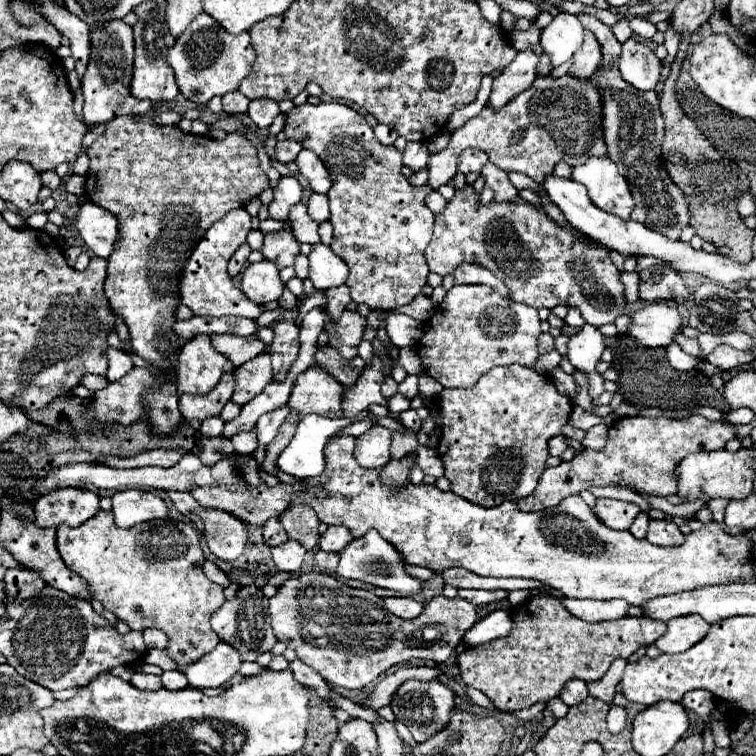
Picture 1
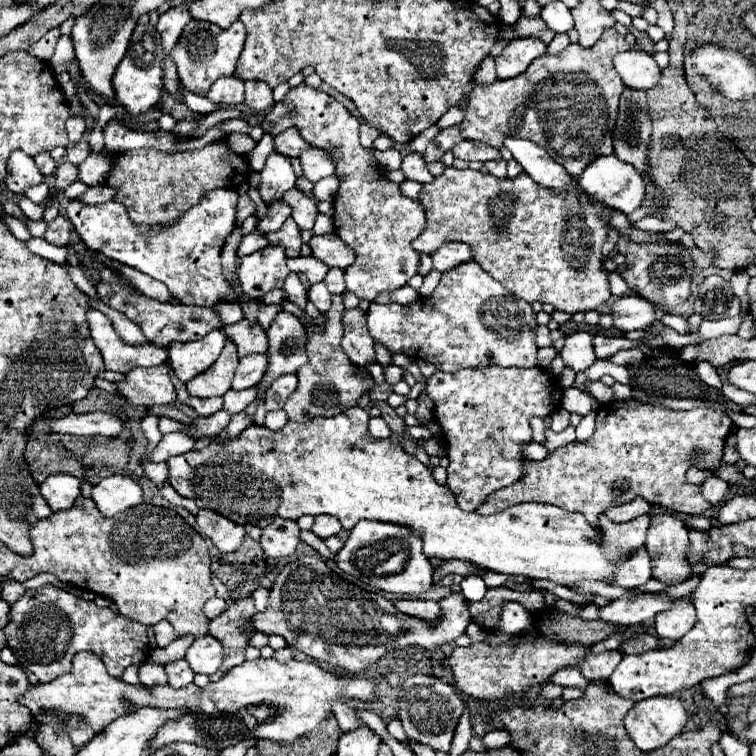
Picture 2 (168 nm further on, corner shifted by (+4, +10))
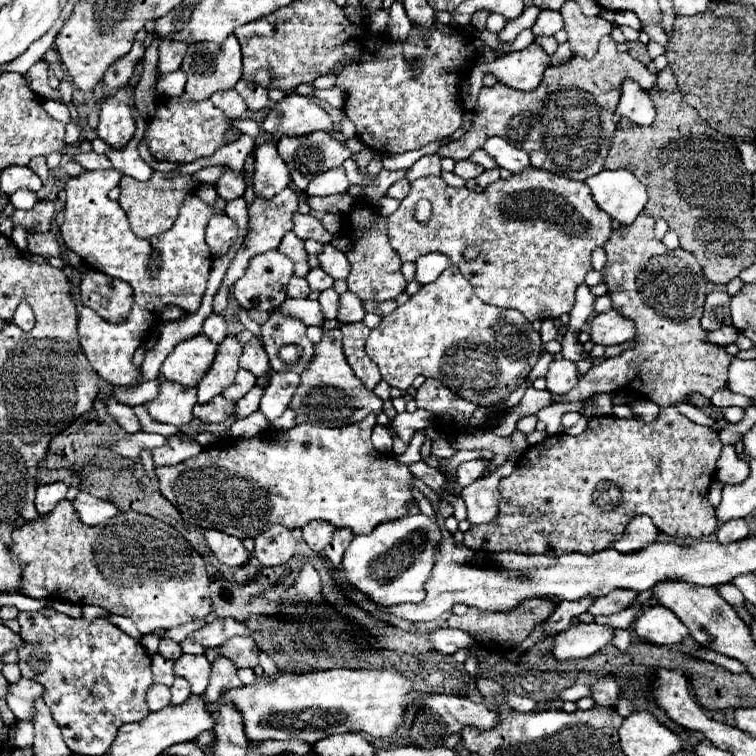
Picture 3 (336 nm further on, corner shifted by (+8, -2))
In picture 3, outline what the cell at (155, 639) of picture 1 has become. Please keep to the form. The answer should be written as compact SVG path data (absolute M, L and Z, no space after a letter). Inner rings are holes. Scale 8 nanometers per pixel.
M161 640L161 644L159 644L159 654L161 654L163 658L167 658L167 660L177 660L177 658L183 654L183 650L181 650L181 646L175 644L173 640Z

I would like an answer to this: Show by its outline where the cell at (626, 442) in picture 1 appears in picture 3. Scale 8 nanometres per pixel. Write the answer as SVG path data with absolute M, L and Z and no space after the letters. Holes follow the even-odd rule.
M673 406L663 408L653 424L645 424L637 418L623 420L615 416L593 416L583 434L547 436L541 444L525 450L513 474L503 478L499 484L503 500L495 520L471 526L471 530L463 534L463 540L471 550L487 552L505 550L547 556L559 556L565 552L593 554L613 548L613 540L621 538L629 520L641 514L649 516L659 532L671 538L711 536L717 528L717 518L707 500L707 490L715 480L715 462L721 448L723 446L713 428L691 422Z

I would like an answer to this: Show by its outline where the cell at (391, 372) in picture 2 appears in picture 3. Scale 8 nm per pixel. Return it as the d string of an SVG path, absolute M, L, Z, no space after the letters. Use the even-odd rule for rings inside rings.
M449 266L435 282L421 286L415 296L395 308L391 316L385 316L383 322L371 330L365 350L379 366L383 380L389 386L395 386L390 390L391 399L402 396L401 390L407 390L415 376L423 374L425 378L441 380L441 384L445 384L445 388L449 388L455 396L485 406L497 404L497 400L507 400L509 394L523 384L541 354L541 336L533 330L531 322L521 316L521 312L481 302L473 292L473 286L469 286L465 276L461 276L459 268Z

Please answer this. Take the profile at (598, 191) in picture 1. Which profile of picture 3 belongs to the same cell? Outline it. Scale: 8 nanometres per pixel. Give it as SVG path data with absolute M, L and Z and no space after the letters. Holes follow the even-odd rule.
M603 170L603 172L587 178L585 184L591 188L591 194L593 194L593 200L597 202L597 206L601 210L605 210L611 218L619 220L621 224L631 224L647 204L645 186L629 170Z

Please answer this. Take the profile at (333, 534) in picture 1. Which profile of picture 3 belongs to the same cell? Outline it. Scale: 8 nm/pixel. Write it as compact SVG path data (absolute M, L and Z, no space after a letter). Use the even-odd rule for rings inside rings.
M313 520L313 524L305 524L303 540L309 544L311 550L319 552L329 544L329 540L333 538L333 532L335 532L333 524L325 524L325 520L319 520L319 522Z

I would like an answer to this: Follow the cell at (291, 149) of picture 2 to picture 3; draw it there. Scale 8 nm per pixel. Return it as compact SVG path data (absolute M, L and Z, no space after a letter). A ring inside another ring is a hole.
M311 132L309 136L299 138L285 136L277 142L277 150L299 190L305 190L309 180L313 180L319 172L337 168L351 158L347 144L333 138L331 132Z

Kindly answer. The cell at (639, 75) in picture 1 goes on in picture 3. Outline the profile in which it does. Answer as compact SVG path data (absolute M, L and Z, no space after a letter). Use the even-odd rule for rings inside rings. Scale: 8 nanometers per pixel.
M625 80L623 84L623 94L617 106L617 114L639 126L649 126L655 120L655 108L651 98L633 80Z

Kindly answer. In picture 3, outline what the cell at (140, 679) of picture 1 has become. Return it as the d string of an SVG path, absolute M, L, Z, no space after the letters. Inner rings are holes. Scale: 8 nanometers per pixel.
M153 684L149 688L149 694L147 694L147 702L149 702L149 708L151 710L161 710L165 708L167 704L171 704L171 692L167 686L161 686L161 684Z

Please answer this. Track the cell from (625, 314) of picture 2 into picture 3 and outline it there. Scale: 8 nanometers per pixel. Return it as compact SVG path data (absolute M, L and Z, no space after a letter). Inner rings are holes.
M617 310L597 314L591 320L591 340L593 344L623 344L635 336L635 324L629 318L623 318Z

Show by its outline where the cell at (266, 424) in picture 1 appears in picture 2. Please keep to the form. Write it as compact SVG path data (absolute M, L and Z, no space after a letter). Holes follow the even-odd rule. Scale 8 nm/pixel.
M287 374L287 376L277 378L271 384L271 388L267 390L267 394L265 394L265 408L267 408L267 412L283 408L283 404L287 402L287 398L291 396L291 392L295 388L297 388L297 376L295 374Z

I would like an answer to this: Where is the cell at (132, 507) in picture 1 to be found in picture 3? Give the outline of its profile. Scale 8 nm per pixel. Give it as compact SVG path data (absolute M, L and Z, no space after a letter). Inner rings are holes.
M79 492L79 496L71 504L73 504L75 514L79 516L79 520L83 524L87 524L87 526L101 524L103 520L113 518L115 514L119 514L119 508L113 502L95 498L95 496L87 494L87 492Z

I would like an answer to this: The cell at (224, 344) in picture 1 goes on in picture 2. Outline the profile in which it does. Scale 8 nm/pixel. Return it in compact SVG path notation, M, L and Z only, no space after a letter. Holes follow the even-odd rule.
M243 318L241 322L223 326L223 332L237 346L241 358L255 352L267 352L267 334L253 320Z

